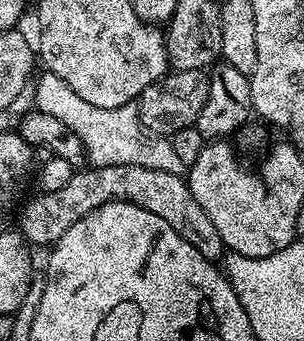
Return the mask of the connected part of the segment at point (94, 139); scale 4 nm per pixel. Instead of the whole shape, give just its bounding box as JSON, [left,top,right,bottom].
[33,71,189,177]

